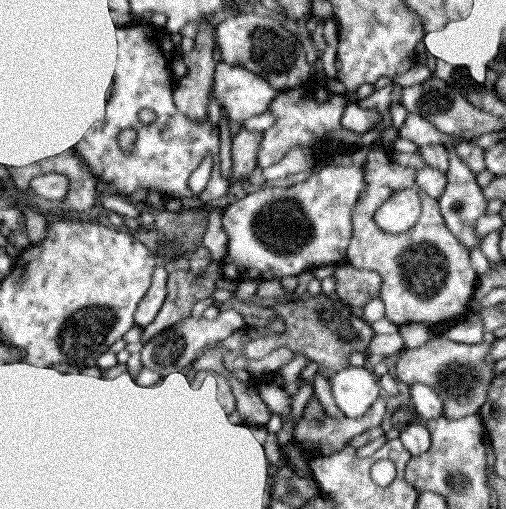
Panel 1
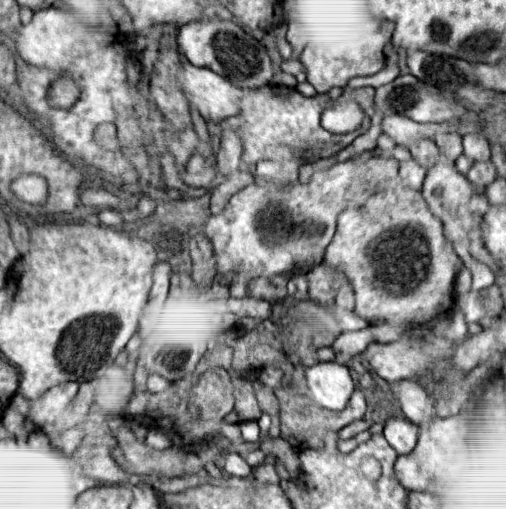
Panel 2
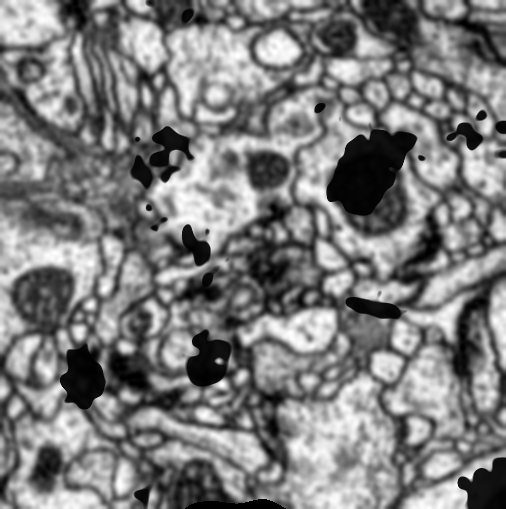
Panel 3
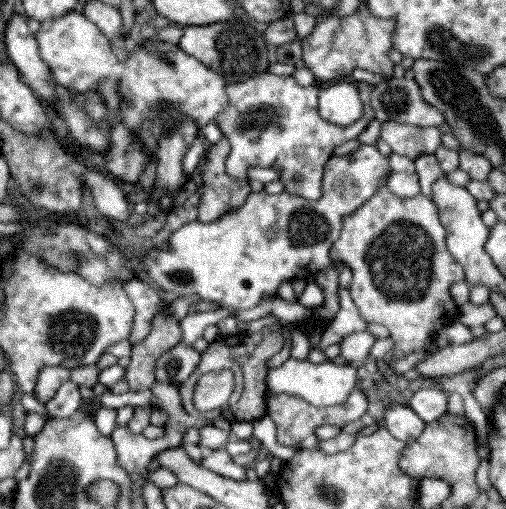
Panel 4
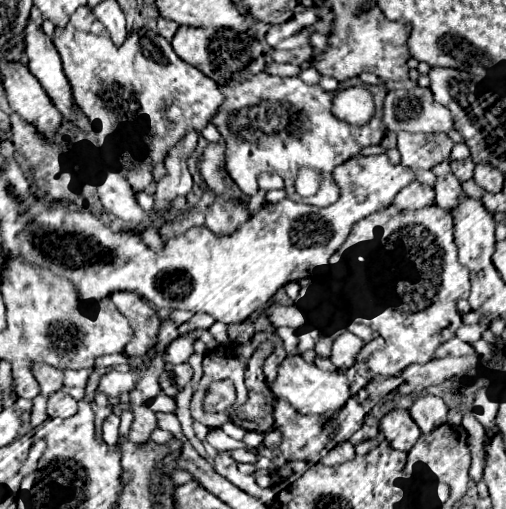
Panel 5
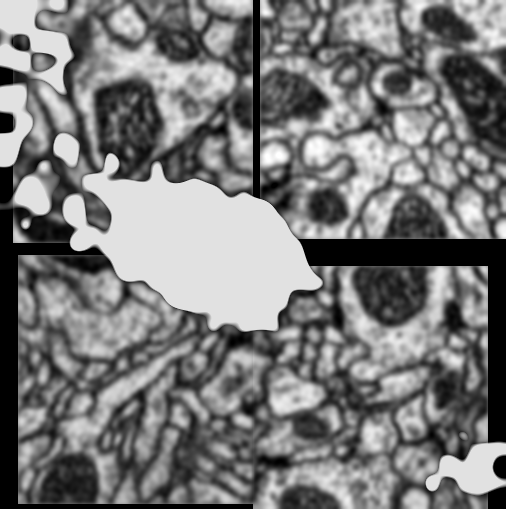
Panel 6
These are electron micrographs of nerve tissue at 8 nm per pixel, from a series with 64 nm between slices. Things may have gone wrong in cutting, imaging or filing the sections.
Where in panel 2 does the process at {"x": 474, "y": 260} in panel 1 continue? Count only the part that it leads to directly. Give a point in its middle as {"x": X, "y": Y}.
{"x": 482, "y": 276}

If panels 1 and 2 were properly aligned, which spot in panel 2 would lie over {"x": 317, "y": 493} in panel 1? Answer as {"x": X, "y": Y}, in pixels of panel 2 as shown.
{"x": 307, "y": 485}

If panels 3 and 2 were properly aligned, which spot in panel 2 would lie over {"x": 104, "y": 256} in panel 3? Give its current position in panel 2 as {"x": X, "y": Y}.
{"x": 148, "y": 294}

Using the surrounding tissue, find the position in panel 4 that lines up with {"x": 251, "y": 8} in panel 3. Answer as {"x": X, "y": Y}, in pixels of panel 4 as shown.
{"x": 320, "y": 66}

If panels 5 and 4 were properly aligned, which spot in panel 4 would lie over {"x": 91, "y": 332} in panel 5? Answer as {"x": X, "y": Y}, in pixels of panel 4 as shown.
{"x": 98, "y": 326}

